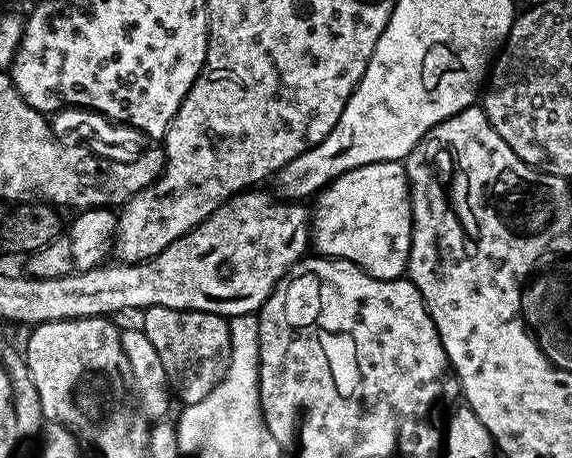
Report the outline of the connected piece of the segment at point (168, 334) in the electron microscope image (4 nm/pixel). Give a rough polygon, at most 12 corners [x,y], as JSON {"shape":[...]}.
{"shape":[[151,306],[142,329],[184,406],[230,364],[221,314]]}

